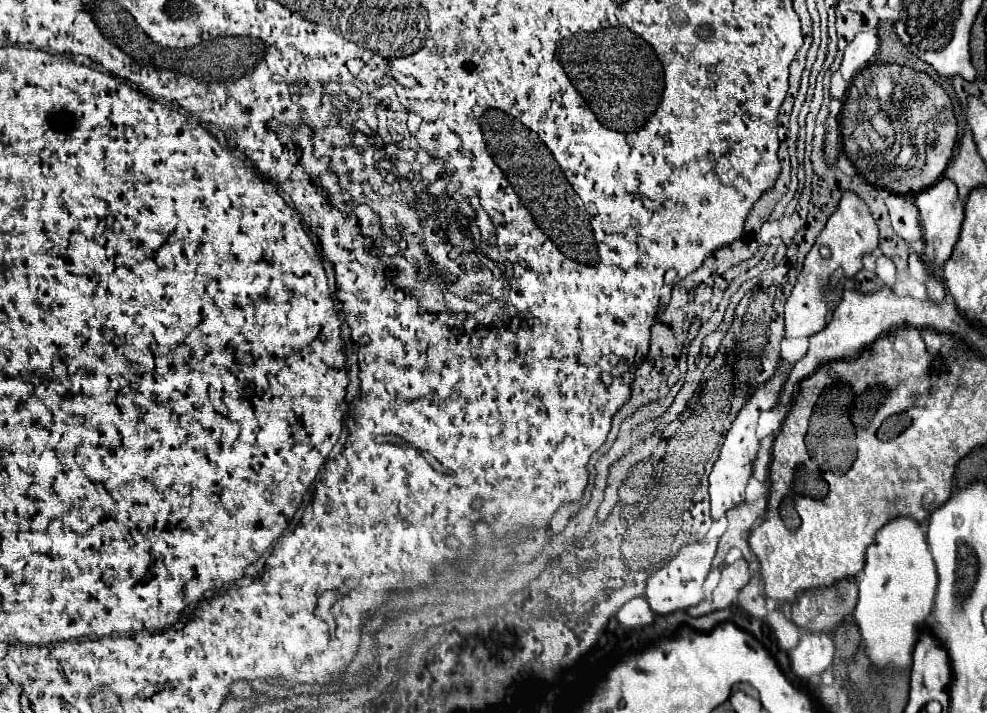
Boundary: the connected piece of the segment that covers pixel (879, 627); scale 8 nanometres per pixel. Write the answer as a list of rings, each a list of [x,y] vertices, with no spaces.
[[[909,516],[889,520],[867,548],[865,568],[857,576],[857,584],[859,600],[853,616],[861,630],[869,660],[877,668],[907,668],[919,630],[933,610],[937,590],[937,572],[925,540],[925,522],[917,522]]]

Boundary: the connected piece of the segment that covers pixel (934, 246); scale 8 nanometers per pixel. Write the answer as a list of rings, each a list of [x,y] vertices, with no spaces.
[[[943,176],[941,180],[937,180],[937,184],[925,188],[919,196],[917,196],[917,206],[919,206],[919,216],[921,216],[921,226],[923,226],[923,240],[925,240],[925,262],[931,262],[935,266],[943,266],[943,262],[951,256],[951,250],[959,238],[959,230],[965,218],[965,208],[963,202],[957,194],[957,186],[953,184],[953,180],[949,180],[947,176]]]

